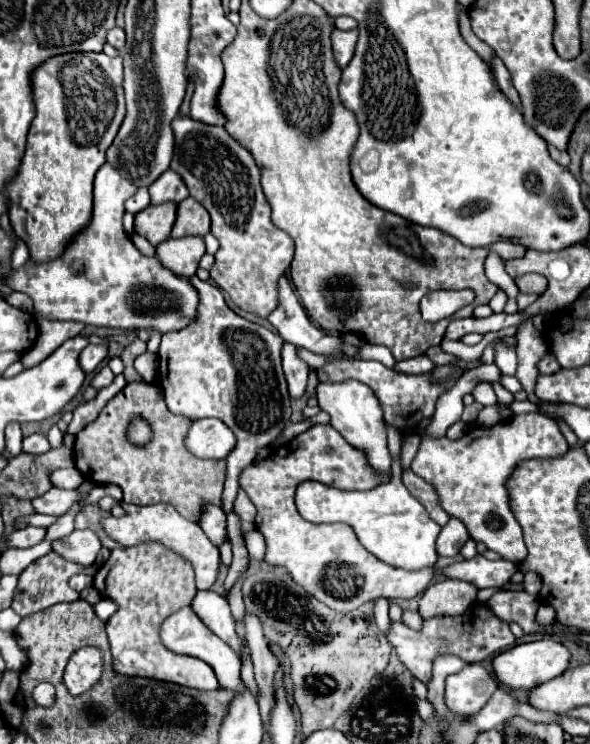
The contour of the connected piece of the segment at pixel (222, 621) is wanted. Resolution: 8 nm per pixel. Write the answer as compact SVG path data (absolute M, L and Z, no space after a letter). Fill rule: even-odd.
M200 590L192 600L192 610L216 636L220 636L238 654L240 660L244 658L242 642L236 634L236 624L226 596L220 596L212 590Z

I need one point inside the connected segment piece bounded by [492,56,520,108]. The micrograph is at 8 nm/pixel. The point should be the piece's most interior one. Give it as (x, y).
(502, 75)

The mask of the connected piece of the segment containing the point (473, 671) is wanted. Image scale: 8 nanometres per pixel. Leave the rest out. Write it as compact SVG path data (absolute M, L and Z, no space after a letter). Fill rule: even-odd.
M472 662L446 678L446 704L456 714L474 716L482 710L496 688L496 678L480 662Z

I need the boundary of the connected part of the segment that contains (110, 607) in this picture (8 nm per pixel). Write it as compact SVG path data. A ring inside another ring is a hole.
M102 598L93 608L96 615L106 621L115 613L117 605L109 598Z

